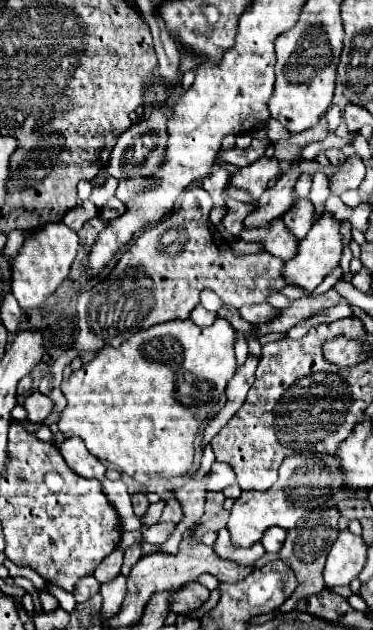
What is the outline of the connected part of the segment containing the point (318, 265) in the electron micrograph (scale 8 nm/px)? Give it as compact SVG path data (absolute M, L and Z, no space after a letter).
M323 214L315 220L311 230L307 232L305 240L299 242L299 252L293 260L285 262L283 274L289 280L289 284L297 284L305 290L317 288L323 278L339 266L339 260L343 256L343 234L341 234L341 220L337 220L333 214Z

